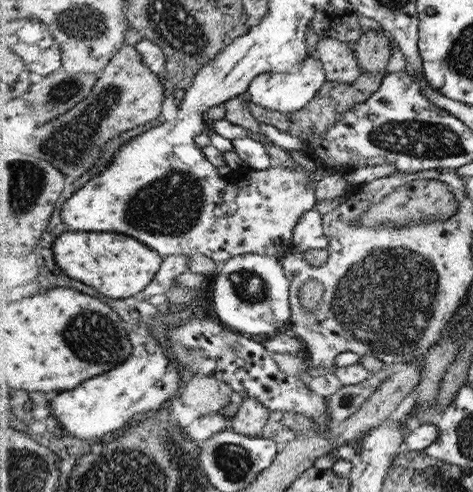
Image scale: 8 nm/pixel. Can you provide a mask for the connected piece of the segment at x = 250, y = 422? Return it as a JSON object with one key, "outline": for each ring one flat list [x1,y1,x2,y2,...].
{"outline":[[247,396,242,398,240,412,233,417,233,426,236,432,241,432,246,436,260,437,263,428,267,423,270,410,266,408,259,400]]}

